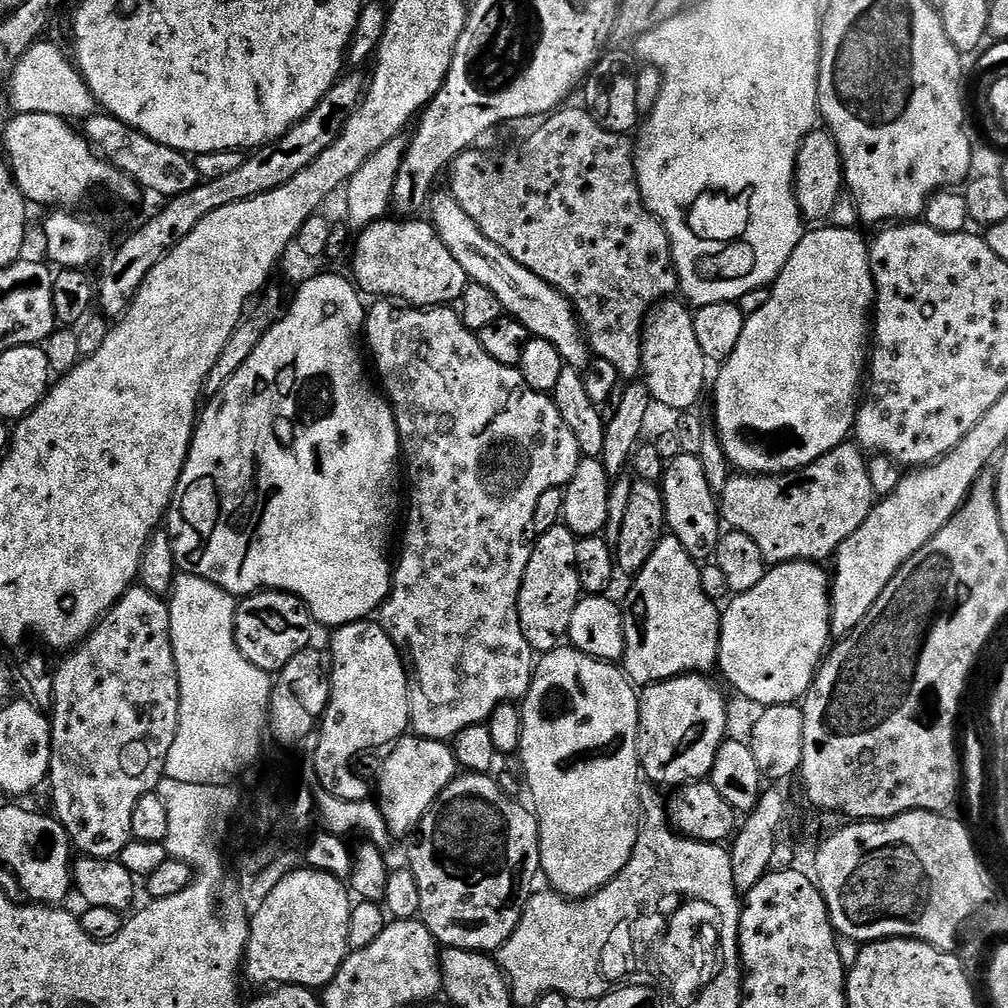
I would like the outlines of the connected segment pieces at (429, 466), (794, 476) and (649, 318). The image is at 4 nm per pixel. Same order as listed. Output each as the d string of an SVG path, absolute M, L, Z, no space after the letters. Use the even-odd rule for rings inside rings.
M383 298L377 299L373 304L376 305L367 309L362 336L365 341L368 339L368 348L372 351L371 367L374 372L376 367L376 372L384 383L386 399L392 405L392 412L396 416L402 460L406 468L408 464L406 484L407 487L408 484L412 487L412 497L409 500L407 497L406 500L408 525L404 528L404 549L400 552L400 561L395 561L392 592L384 599L378 613L378 622L383 626L384 633L394 642L394 646L406 653L414 673L410 684L411 731L427 740L451 742L462 730L485 723L494 714L494 710L498 710L498 706L523 701L524 695L530 690L534 653L530 642L526 642L526 634L522 634L522 622L518 618L518 594L522 590L526 562L530 562L532 553L530 529L534 510L538 507L538 498L542 498L546 490L563 489L570 482L570 478L574 478L574 470L578 470L582 457L578 442L574 439L574 434L570 434L570 426L562 422L562 414L558 414L558 406L552 401L551 395L530 390L519 367L511 368L502 366L502 362L494 362L494 358L490 358L490 354L482 350L479 335L471 332L460 321L459 311L455 307L410 308Z
M855 443L839 444L834 450L822 454L814 462L797 472L781 472L779 476L758 476L755 474L729 475L726 486L718 494L720 519L733 532L754 538L754 546L762 550L769 565L788 564L792 560L824 562L831 557L870 514L874 503L868 460Z
M676 298L659 300L644 316L640 345L642 380L647 384L653 401L659 407L661 404L664 408L673 408L673 413L676 414L695 409L692 407L699 402L700 391L704 388L706 361L702 349L698 347L698 338L694 335L694 322L689 305Z

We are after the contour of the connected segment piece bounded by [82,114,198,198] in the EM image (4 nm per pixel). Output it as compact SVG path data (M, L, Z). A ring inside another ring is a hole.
M97 114L83 121L82 131L88 147L101 160L129 176L143 191L145 188L156 196L171 198L178 194L186 194L186 190L195 188L198 183L189 153L179 152L170 146L162 146L154 142L154 138L146 138L146 134L128 128L126 122L116 120L107 114Z

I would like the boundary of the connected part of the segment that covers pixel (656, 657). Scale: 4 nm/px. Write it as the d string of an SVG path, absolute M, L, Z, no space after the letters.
M665 534L654 546L654 554L646 561L646 566L637 572L631 581L628 601L623 601L624 633L626 646L622 671L633 685L647 686L669 680L675 676L708 674L717 667L720 659L720 618L721 609L717 601L711 600L702 590L701 565L684 549L682 542L671 534Z

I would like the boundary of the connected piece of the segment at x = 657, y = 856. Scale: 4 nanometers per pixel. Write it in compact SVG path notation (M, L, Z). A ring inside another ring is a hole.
M644 782L640 785L639 798L640 798L640 833L638 834L638 842L634 842L634 854L630 854L630 862L626 867L613 878L605 888L599 888L593 896L587 897L582 900L570 900L560 895L558 892L551 890L533 891L532 897L528 900L528 905L525 906L524 912L520 915L518 926L514 930L514 934L510 934L510 938L505 944L498 949L498 963L500 969L504 972L504 976L508 979L508 988L512 991L513 1005L520 1006L520 1004L528 1004L528 1006L535 1005L539 996L545 996L548 992L557 992L563 996L568 997L569 1001L576 1002L576 1000L588 1000L595 1002L600 997L605 996L611 992L613 988L625 983L624 979L620 976L620 972L624 972L624 956L620 956L620 952L628 952L628 948L624 948L624 944L620 944L620 940L616 940L616 936L624 936L624 892L673 892L676 897L682 893L697 893L704 890L720 890L728 886L728 876L726 875L726 865L728 863L729 849L718 844L703 844L697 840L689 840L686 836L681 836L676 831L675 827L668 819L668 809L666 807L665 797L661 797L657 793L657 787L650 783ZM688 864L700 864L700 868L696 868L693 872L688 872Z

